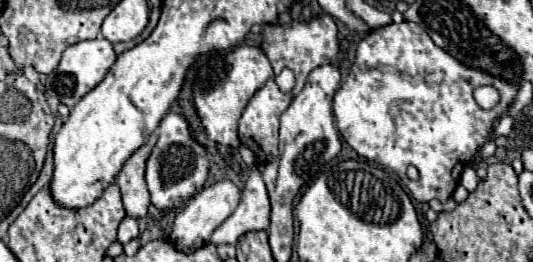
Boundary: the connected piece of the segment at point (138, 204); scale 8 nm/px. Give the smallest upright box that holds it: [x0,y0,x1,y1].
[116,133,158,219]

